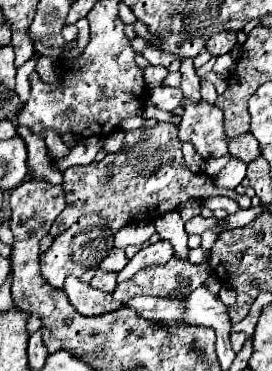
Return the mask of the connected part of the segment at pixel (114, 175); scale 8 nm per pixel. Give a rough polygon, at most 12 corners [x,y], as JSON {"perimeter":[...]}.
{"perimeter":[[170,122],[64,172],[50,234],[98,212],[118,232],[188,200],[250,198],[194,174]]}

